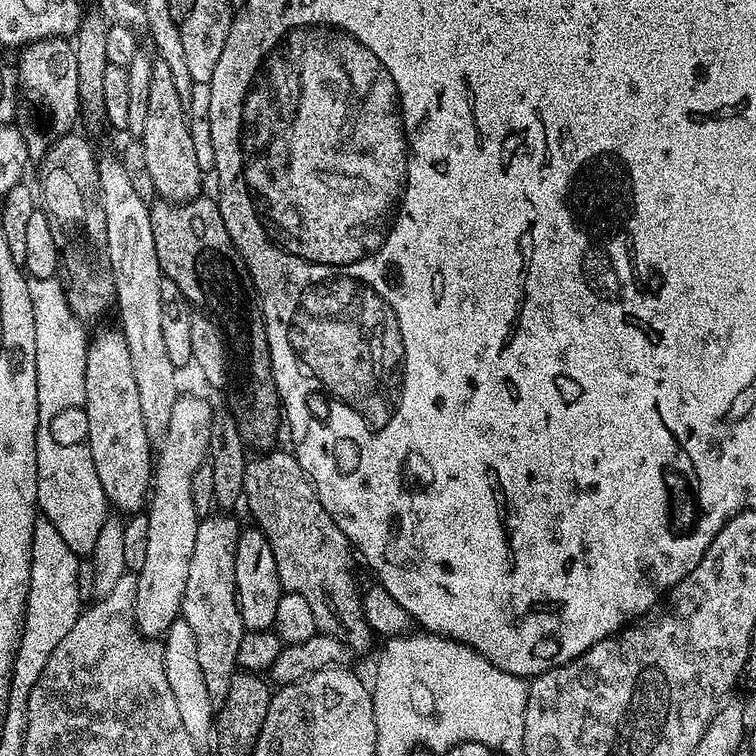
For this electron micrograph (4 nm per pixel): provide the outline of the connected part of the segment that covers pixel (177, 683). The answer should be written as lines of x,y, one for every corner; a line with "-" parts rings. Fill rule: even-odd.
182,618
176,619
163,639
164,665
166,666
166,678
170,684
170,690
174,693
178,714
182,717
182,727
186,734
190,734
190,742
197,750
211,745
214,740
214,719
216,708
214,701
209,696
206,682
203,681
202,668
197,660
197,647
194,634
191,633
189,624

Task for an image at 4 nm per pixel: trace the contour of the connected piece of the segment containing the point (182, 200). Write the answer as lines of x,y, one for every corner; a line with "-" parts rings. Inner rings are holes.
157,59
152,65
150,103
146,109
142,143
146,150
146,166
161,201
184,205
201,195
202,175
194,156
194,138
188,129
188,122
186,100
178,94
176,76
164,60

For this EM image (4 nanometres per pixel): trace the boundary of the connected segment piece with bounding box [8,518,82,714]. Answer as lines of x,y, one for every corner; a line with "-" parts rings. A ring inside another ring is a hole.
37,518
32,531
32,561
30,562
30,586
28,601
24,607
24,627
20,630
20,642
16,645
16,657
12,663
12,690
8,694
8,711
15,714
28,702
30,690
38,682
54,646
70,634
70,626
80,616
82,601
78,596
78,557
66,546
62,534
54,530
49,520

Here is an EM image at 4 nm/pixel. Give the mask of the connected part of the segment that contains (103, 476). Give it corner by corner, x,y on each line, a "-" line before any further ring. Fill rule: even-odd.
123,333
94,336
88,346
85,366
86,398
84,409
90,422
87,446
94,458
94,470
98,470
98,482
106,494
109,505
123,514
136,514
145,507
150,496
154,475
154,444
146,434
146,422
142,422
142,406
138,402
138,382
134,382
134,366
130,362
130,350

